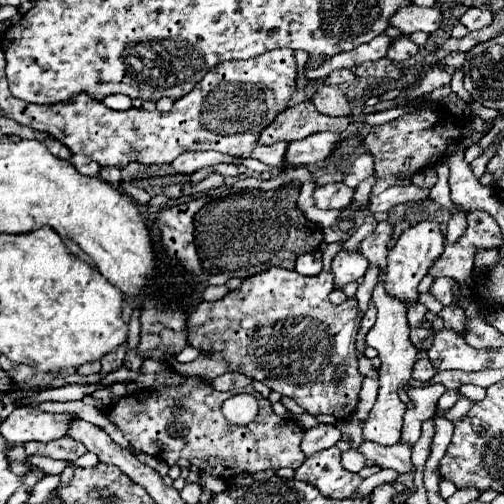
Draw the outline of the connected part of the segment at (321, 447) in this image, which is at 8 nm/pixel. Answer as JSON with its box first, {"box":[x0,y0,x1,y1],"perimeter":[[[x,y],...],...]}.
{"box":[301,423,341,457],"perimeter":[[[317,423],[311,429],[305,429],[305,437],[301,441],[301,451],[309,457],[315,455],[317,451],[325,451],[333,447],[341,439],[341,431],[335,425],[325,425]]]}

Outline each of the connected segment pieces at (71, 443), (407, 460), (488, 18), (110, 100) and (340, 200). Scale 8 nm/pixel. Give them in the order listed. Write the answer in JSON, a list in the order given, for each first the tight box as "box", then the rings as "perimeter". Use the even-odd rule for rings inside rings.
[{"box":[25,437,87,461],"perimeter":[[[71,437],[65,439],[57,439],[51,443],[35,443],[29,441],[25,443],[27,455],[43,455],[43,457],[51,457],[51,459],[63,459],[63,461],[73,461],[77,457],[81,457],[83,453],[87,453],[83,443],[77,443]]]},{"box":[359,441,413,475],"perimeter":[[[365,441],[359,451],[365,455],[365,459],[371,459],[375,463],[379,463],[381,467],[387,469],[395,469],[399,475],[411,473],[413,471],[413,463],[411,463],[411,447],[403,441],[399,441],[397,445],[391,447],[381,447],[377,443],[369,443]]]},{"box":[461,9,493,31],"perimeter":[[[467,9],[465,15],[461,17],[461,23],[469,29],[469,31],[477,31],[483,29],[487,25],[491,25],[493,15],[489,15],[489,11],[477,11],[477,9]]]},{"box":[103,95,133,111],"perimeter":[[[109,95],[109,97],[103,99],[103,103],[109,109],[119,109],[119,111],[125,111],[125,109],[131,109],[133,107],[131,97],[127,97],[127,95]]]},{"box":[313,183,353,209],"perimeter":[[[329,183],[325,187],[317,187],[313,197],[319,209],[345,209],[353,199],[353,189],[345,183]]]}]

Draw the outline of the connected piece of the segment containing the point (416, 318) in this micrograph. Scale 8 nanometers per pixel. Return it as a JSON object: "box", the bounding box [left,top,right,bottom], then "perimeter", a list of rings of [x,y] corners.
{"box":[407,303,427,327],"perimeter":[[[415,303],[413,307],[409,307],[409,311],[407,311],[409,325],[411,325],[411,327],[421,327],[421,323],[427,321],[427,319],[425,319],[425,313],[427,313],[427,309],[425,309],[421,303]]]}

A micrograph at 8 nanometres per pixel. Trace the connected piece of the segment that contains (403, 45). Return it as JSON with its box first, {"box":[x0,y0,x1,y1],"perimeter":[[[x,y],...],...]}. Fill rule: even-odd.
{"box":[389,37,419,63],"perimeter":[[[397,37],[395,41],[393,41],[393,47],[389,49],[389,59],[393,59],[393,61],[397,61],[397,63],[401,63],[401,61],[407,61],[409,57],[413,57],[415,53],[419,51],[419,45],[415,45],[409,37]]]}

